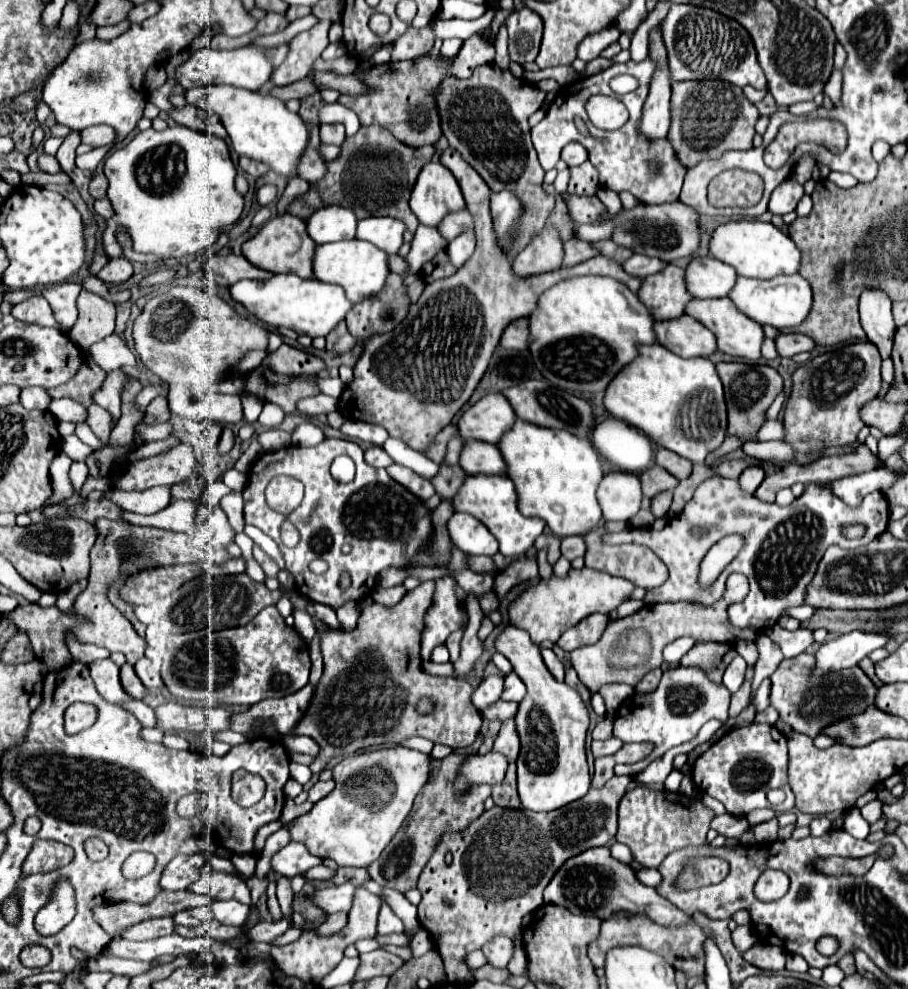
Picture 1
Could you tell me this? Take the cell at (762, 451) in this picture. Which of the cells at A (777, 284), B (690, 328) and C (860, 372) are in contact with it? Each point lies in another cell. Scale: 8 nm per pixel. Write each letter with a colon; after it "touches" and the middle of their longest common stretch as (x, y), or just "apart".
A: apart
B: apart
C: touches (789, 460)

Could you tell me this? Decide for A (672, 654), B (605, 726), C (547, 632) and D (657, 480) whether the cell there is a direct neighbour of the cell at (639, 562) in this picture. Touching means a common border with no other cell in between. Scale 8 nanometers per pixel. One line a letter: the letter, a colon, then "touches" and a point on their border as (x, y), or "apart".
A: apart
B: apart
C: touches (611, 575)
D: apart

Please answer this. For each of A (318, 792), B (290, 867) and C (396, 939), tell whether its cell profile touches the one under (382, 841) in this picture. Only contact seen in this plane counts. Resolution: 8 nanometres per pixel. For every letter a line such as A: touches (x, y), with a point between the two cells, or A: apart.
A: touches (328, 793)
B: touches (307, 848)
C: apart

